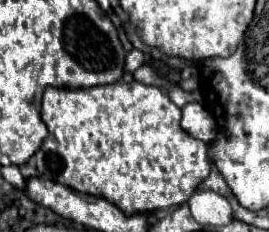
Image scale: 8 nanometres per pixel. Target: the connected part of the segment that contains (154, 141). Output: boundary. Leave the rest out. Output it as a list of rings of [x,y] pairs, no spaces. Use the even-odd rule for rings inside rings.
[[[115,82],[91,88],[47,88],[43,94],[41,118],[49,128],[49,136],[35,152],[37,172],[77,192],[105,198],[125,214],[147,214],[185,204],[195,188],[209,176],[211,164],[207,144],[189,136],[181,126],[181,108],[177,108],[167,92],[141,82]]]

